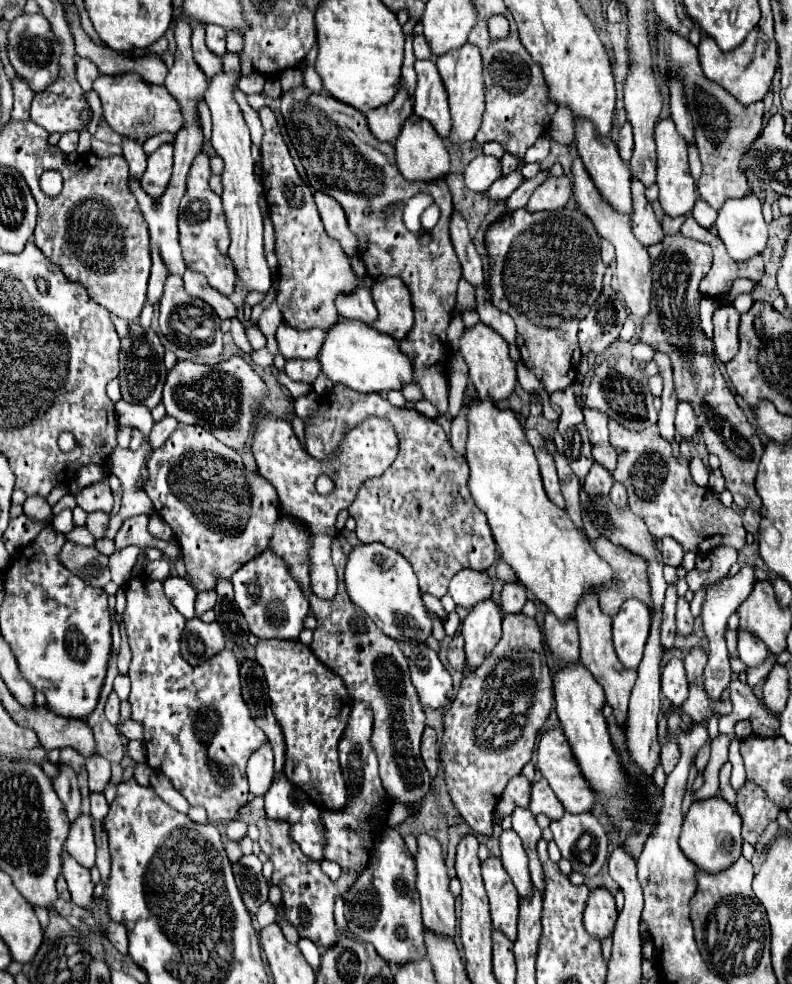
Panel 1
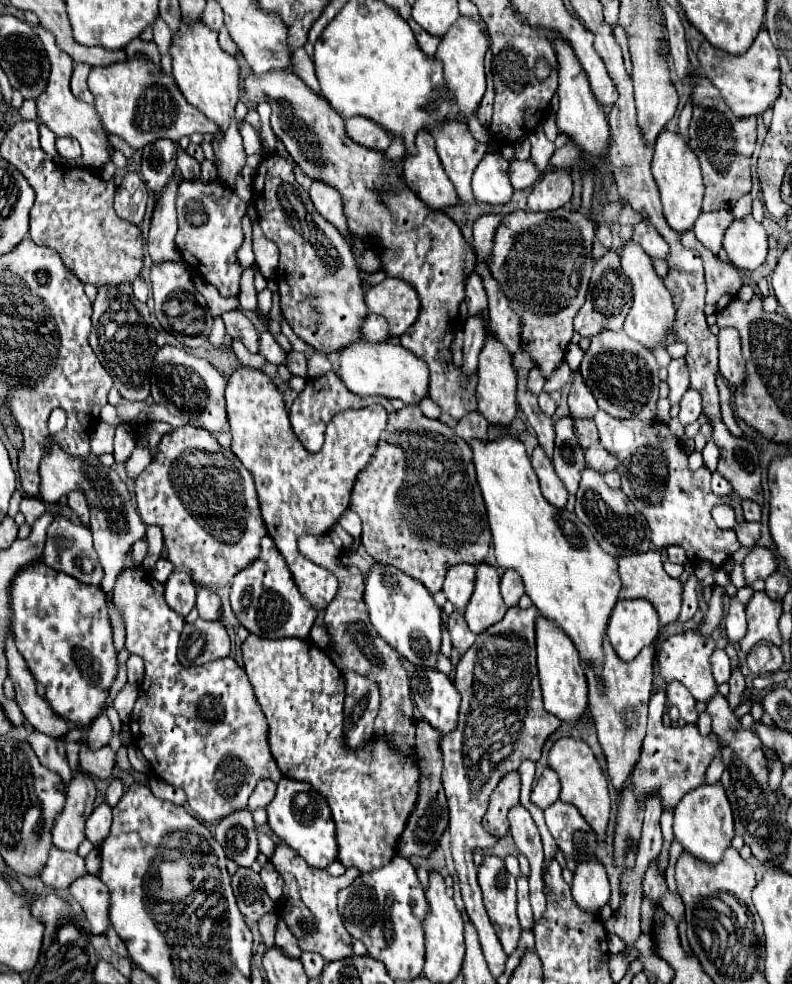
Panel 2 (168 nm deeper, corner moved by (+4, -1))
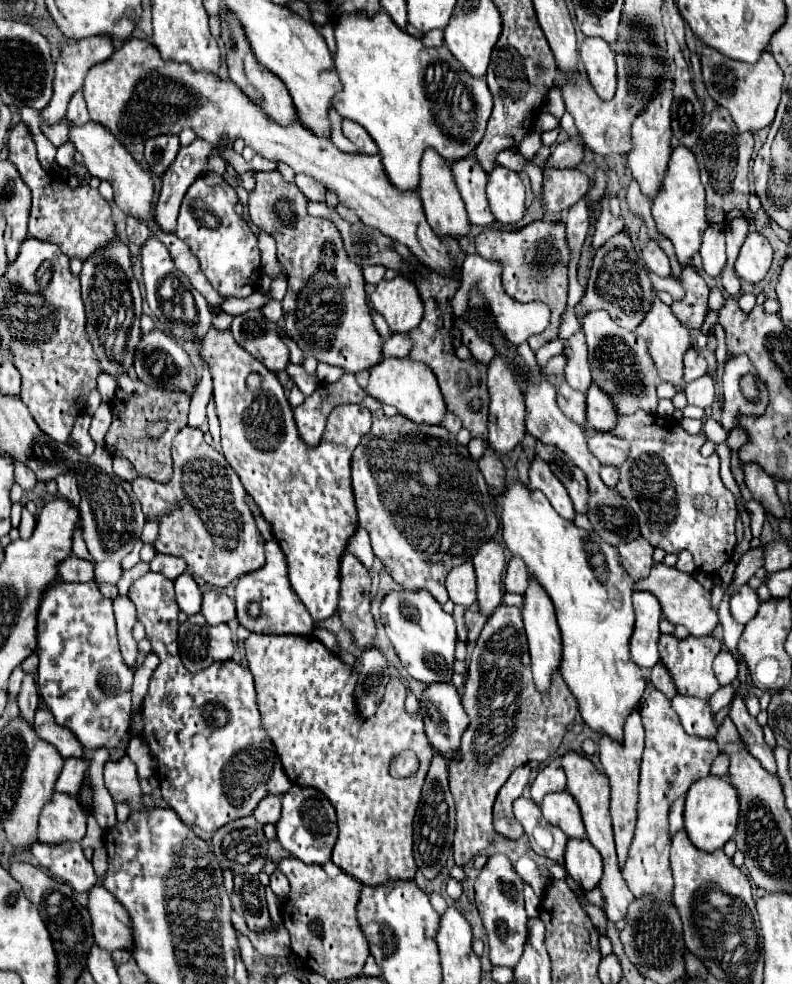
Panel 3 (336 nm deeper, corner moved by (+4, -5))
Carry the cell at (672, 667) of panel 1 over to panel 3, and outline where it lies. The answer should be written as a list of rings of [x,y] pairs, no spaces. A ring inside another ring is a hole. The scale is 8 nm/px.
[[[676,694],[672,698],[672,708],[678,714],[678,718],[688,734],[698,734],[698,736],[706,736],[706,738],[716,736],[718,728],[712,722],[714,716],[712,716],[706,700]]]

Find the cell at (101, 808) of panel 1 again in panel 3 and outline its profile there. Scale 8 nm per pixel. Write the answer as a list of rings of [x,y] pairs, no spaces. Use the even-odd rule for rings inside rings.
[[[100,846],[94,850],[94,856],[92,856],[92,864],[94,864],[94,870],[98,874],[98,882],[102,880],[104,872],[106,872],[106,866],[108,866],[108,854],[106,854],[106,848]]]

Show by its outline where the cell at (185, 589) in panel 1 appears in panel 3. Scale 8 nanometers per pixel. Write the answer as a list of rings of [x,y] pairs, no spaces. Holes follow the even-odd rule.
[[[180,574],[174,580],[174,586],[176,586],[176,602],[178,602],[180,610],[186,612],[188,616],[200,612],[202,592],[200,592],[196,580],[190,574]]]

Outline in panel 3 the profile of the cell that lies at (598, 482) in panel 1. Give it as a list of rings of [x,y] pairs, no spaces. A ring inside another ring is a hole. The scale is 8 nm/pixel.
[[[590,434],[588,448],[606,466],[622,466],[630,454],[630,446],[610,434]]]

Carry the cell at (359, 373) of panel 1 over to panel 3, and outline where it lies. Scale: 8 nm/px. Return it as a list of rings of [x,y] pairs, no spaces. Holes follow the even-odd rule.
[[[384,358],[376,366],[372,366],[370,380],[366,386],[366,394],[376,398],[382,404],[390,404],[398,408],[398,412],[412,422],[426,422],[426,424],[440,424],[446,412],[440,386],[436,382],[436,376],[428,366],[422,362],[414,362],[410,358]]]

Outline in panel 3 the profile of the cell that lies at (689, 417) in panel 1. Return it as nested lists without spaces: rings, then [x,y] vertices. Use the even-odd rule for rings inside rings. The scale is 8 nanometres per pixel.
[[[702,376],[696,382],[688,384],[684,388],[684,394],[686,394],[690,406],[698,406],[698,408],[706,410],[714,402],[714,380],[710,376]]]

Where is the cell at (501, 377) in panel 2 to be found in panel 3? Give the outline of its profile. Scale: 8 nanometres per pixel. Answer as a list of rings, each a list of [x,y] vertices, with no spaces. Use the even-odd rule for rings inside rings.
[[[498,354],[488,364],[488,396],[490,396],[490,412],[488,412],[488,442],[498,452],[510,452],[516,444],[522,442],[524,436],[524,398],[520,398],[520,388],[512,378],[504,358]]]

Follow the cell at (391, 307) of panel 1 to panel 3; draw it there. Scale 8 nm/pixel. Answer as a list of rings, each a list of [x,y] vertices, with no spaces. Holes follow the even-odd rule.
[[[402,276],[378,282],[370,298],[374,310],[386,318],[392,332],[410,332],[422,320],[422,298],[416,286]]]

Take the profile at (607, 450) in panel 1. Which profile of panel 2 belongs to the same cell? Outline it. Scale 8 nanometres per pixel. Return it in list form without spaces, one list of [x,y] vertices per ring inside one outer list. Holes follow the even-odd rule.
[[[572,418],[572,420],[574,420],[574,434],[582,448],[588,448],[592,442],[598,440],[596,424],[592,422],[592,418]]]

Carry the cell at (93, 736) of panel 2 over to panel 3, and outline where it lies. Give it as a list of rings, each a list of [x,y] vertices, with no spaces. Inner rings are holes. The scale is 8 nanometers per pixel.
[[[84,756],[84,758],[68,758],[64,762],[64,768],[62,768],[62,774],[56,782],[56,792],[66,792],[66,794],[72,794],[76,796],[80,792],[80,786],[84,786],[84,778],[90,770],[90,764],[92,764],[92,758]]]

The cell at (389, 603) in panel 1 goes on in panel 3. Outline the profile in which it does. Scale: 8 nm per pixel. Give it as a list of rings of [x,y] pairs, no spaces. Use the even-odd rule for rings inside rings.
[[[426,590],[388,592],[380,604],[380,618],[400,662],[412,678],[420,680],[422,684],[450,682],[454,672],[456,624]]]

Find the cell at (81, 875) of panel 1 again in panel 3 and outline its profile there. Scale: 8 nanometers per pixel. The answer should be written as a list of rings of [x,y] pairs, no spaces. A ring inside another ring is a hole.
[[[92,886],[88,892],[88,912],[92,918],[92,930],[98,948],[112,952],[132,946],[128,914],[106,888]]]

